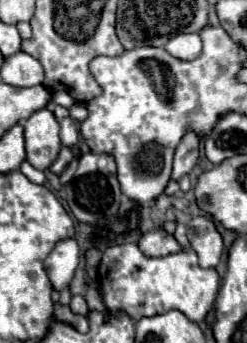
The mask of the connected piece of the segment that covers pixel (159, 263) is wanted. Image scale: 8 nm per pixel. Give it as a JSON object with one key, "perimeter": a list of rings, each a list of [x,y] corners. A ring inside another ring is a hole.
{"perimeter":[[[133,243],[117,245],[115,249],[107,249],[103,253],[99,265],[99,283],[107,309],[125,311],[135,321],[177,309],[187,319],[199,323],[209,315],[209,311],[213,311],[213,303],[219,291],[217,271],[199,267],[195,251],[179,251],[153,259],[143,255],[141,249]]]}

